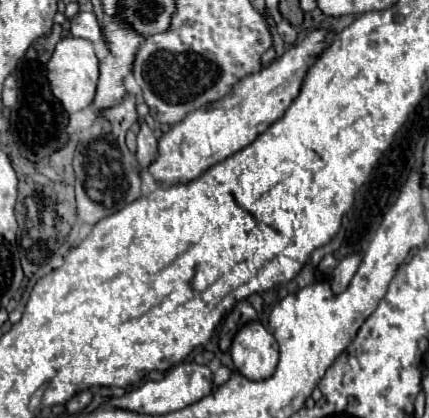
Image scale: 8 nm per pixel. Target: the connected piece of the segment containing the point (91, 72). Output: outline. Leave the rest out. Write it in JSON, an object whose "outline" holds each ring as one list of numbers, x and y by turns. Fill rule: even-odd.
{"outline":[[63,37,55,47,47,63,47,69,49,69,49,83,53,89,53,95,63,103,63,107,69,113,81,111,91,105,95,97,97,79,99,79,99,59,93,51,93,43,79,37]]}

